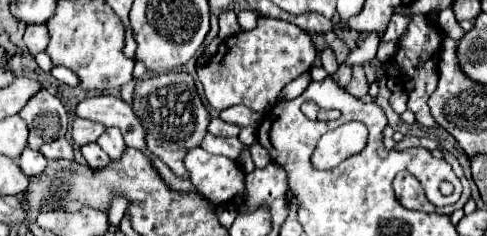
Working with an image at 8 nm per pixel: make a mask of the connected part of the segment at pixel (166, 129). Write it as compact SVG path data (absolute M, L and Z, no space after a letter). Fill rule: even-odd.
M170 72L140 80L134 88L132 110L136 112L136 118L140 118L146 130L146 148L172 170L176 170L176 174L186 178L188 174L182 162L184 154L192 150L192 146L198 146L202 142L208 122L212 118L196 92L192 76L184 72Z

